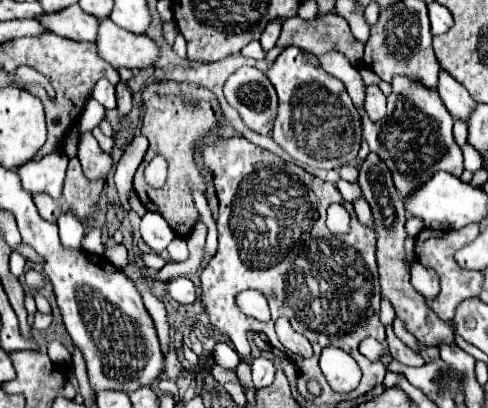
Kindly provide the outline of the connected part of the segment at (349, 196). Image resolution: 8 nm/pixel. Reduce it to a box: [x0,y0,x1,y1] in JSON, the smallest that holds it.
[335,180,363,202]

